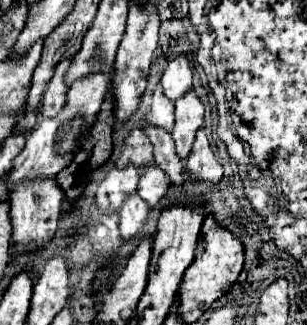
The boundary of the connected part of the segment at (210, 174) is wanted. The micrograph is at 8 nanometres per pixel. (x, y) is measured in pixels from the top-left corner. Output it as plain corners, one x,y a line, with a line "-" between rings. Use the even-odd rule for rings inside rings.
205,129
197,131
193,149
187,157
187,169
195,175
193,179
207,179
207,181
217,183
223,177
223,165
213,155

